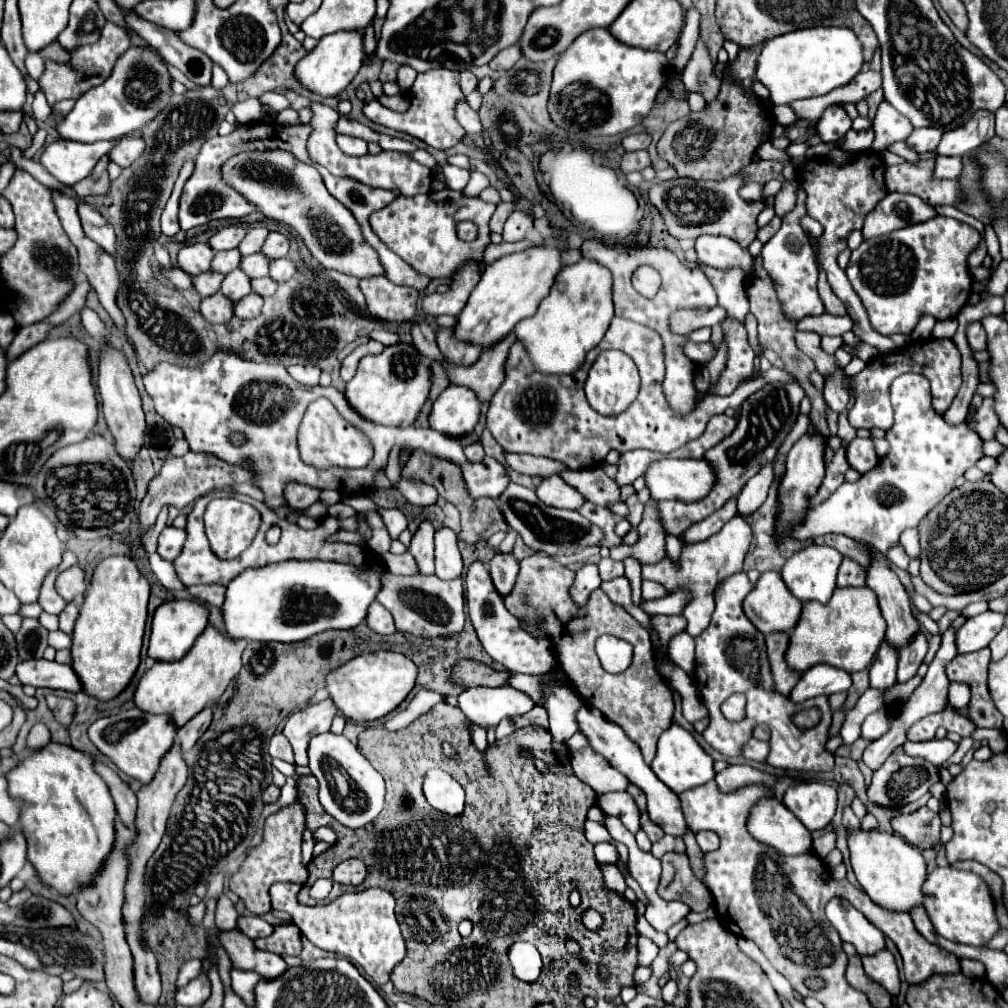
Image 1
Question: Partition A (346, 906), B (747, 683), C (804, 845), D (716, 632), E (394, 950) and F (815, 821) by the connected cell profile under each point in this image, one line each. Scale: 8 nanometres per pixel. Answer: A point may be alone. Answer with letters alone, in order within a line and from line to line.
A E
B D
C
F

